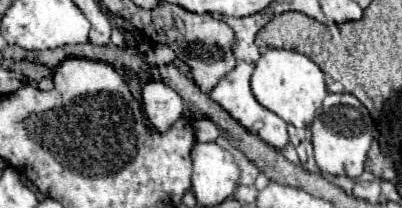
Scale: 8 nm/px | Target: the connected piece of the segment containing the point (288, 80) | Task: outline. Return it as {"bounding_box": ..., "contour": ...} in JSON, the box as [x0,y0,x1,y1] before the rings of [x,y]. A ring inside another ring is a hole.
{"bounding_box":[252,49,328,129],"contour":[[[268,49],[256,61],[256,69],[252,75],[252,93],[262,107],[266,107],[268,111],[282,117],[286,123],[300,129],[300,127],[308,127],[312,123],[312,119],[328,91],[326,91],[326,83],[324,83],[324,73],[312,59],[308,59],[306,55],[296,53],[296,51]]]}

